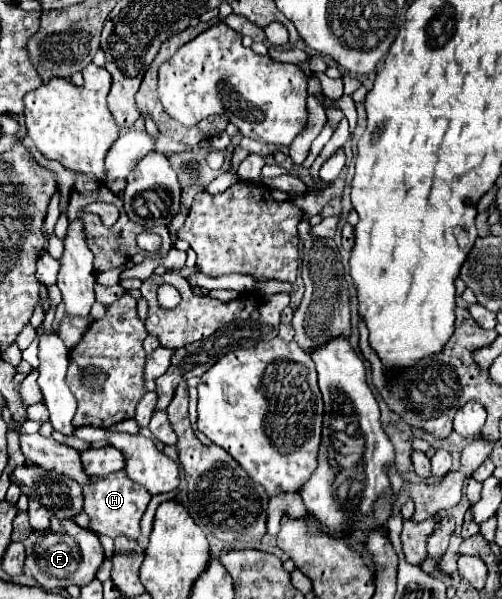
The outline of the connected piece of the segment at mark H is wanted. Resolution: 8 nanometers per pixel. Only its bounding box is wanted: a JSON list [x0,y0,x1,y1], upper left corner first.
[84,470,150,540]

